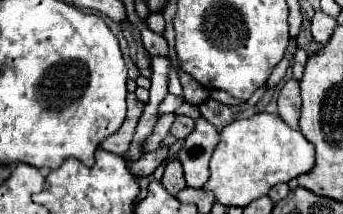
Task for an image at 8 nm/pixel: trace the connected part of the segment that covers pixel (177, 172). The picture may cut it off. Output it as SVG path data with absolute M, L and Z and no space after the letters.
M178 160L168 162L166 172L164 172L164 178L162 178L162 184L164 184L164 188L166 188L172 196L176 196L182 188L186 188L184 172L182 172L182 164L180 164Z

